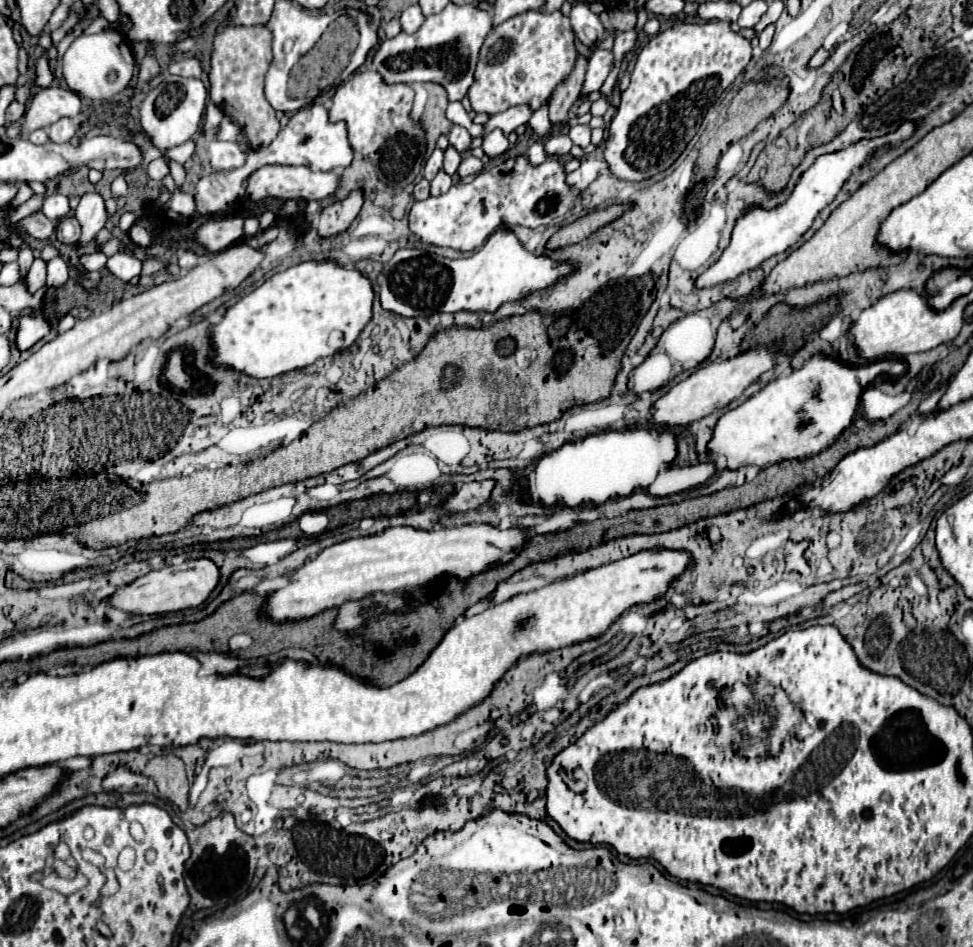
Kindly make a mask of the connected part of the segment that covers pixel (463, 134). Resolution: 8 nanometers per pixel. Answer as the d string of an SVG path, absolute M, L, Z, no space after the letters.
M453 125L451 133L449 133L449 143L463 155L463 153L469 153L471 151L471 135L467 133L465 127L459 127L459 125Z

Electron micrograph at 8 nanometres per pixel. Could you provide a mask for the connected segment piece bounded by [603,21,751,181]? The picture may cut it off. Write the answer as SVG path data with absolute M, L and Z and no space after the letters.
M725 21L707 23L679 23L663 33L657 33L641 49L637 63L631 73L631 83L627 91L621 93L621 103L617 115L611 121L609 137L605 141L603 157L609 169L625 181L643 181L659 171L665 171L677 161L687 143L697 133L707 109L721 97L721 93L735 81L735 77L745 69L751 59L751 43L743 35L735 33Z

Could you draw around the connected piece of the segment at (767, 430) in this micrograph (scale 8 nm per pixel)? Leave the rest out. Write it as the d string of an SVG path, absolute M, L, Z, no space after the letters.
M815 355L789 377L779 377L771 381L767 387L763 387L757 395L741 403L737 409L727 411L713 431L713 439L709 443L709 457L717 463L719 469L739 469L745 465L761 467L781 459L805 459L817 455L819 451L833 445L833 441L851 425L851 419L859 407L859 395L865 387L875 383L875 379L881 379L883 373L887 373L889 377L901 377L905 373L905 363L901 359L881 359L877 363L861 367L845 367L837 359Z

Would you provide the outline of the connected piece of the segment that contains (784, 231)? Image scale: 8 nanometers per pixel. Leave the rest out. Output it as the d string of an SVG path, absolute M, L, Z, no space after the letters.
M907 121L895 133L889 133L889 135L883 135L883 137L877 137L877 139L869 139L869 141L861 141L861 143L855 143L855 145L839 151L839 153L829 153L829 155L819 157L811 165L811 169L807 169L803 173L803 177L795 185L795 189L793 189L791 197L787 199L787 203L779 205L773 211L751 209L749 213L745 213L737 221L737 225L733 229L733 235L731 235L731 245L723 251L723 255L719 257L719 261L715 265L711 265L703 275L697 277L695 285L697 287L711 287L711 285L719 285L719 283L731 281L731 279L739 277L741 273L759 267L771 255L783 253L787 247L791 247L793 243L799 241L799 237L811 227L811 223L817 217L817 213L835 199L835 195L839 193L839 189L843 187L843 183L849 179L849 175L855 169L863 167L865 161L867 161L867 157L871 157L879 149L885 149L889 145L901 143L913 131L915 131L915 123L909 123Z

